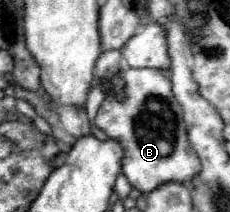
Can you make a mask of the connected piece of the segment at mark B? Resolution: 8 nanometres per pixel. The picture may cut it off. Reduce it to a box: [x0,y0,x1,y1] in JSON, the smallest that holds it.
[94,68,200,194]

